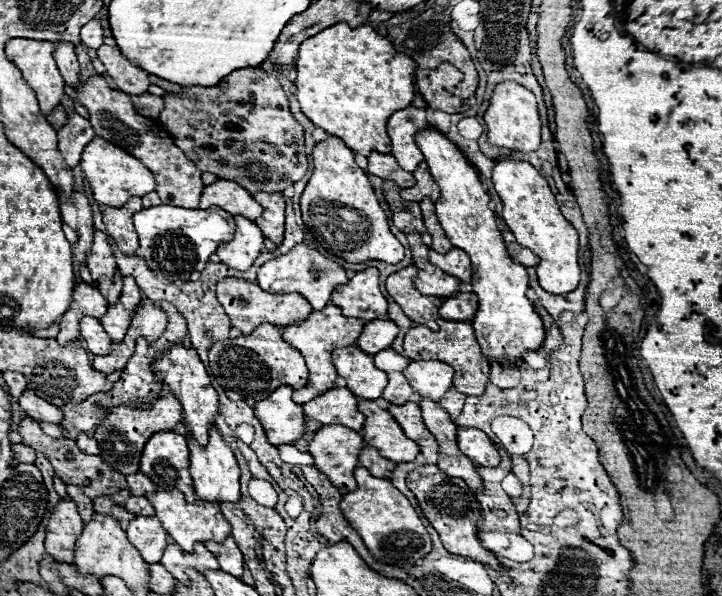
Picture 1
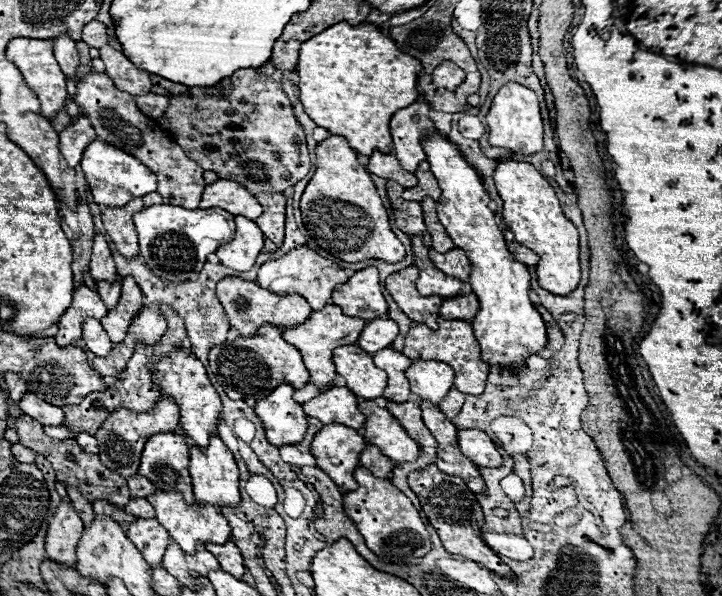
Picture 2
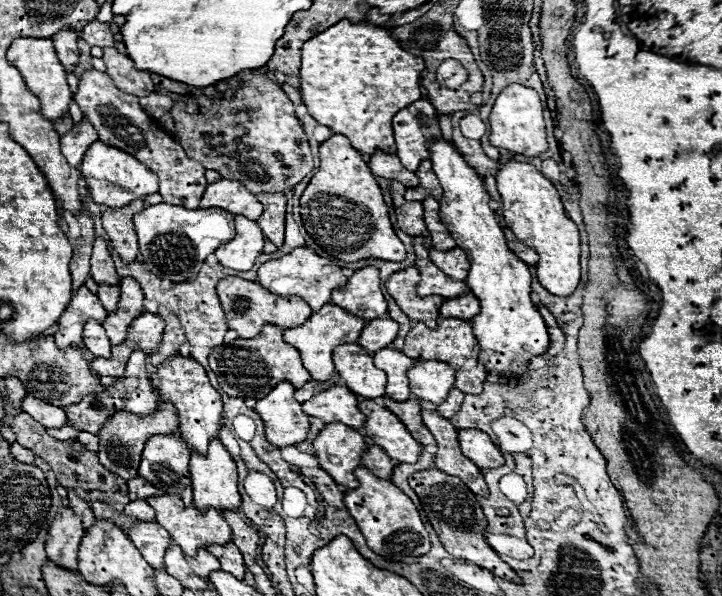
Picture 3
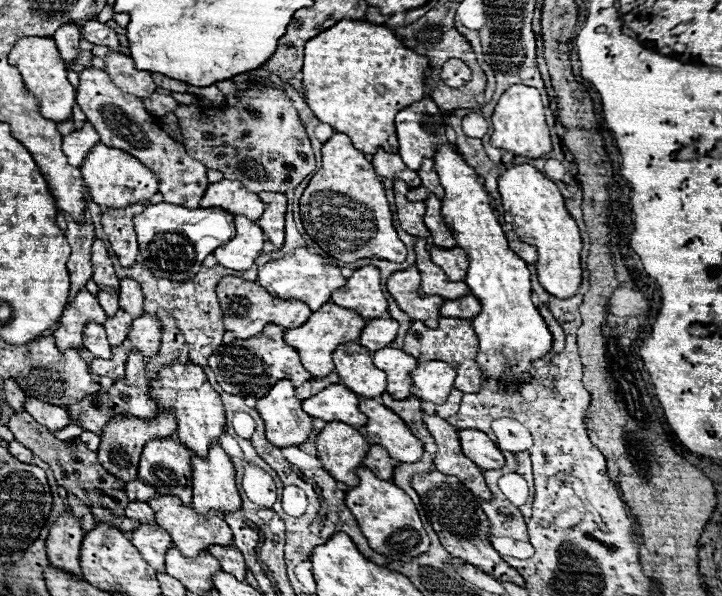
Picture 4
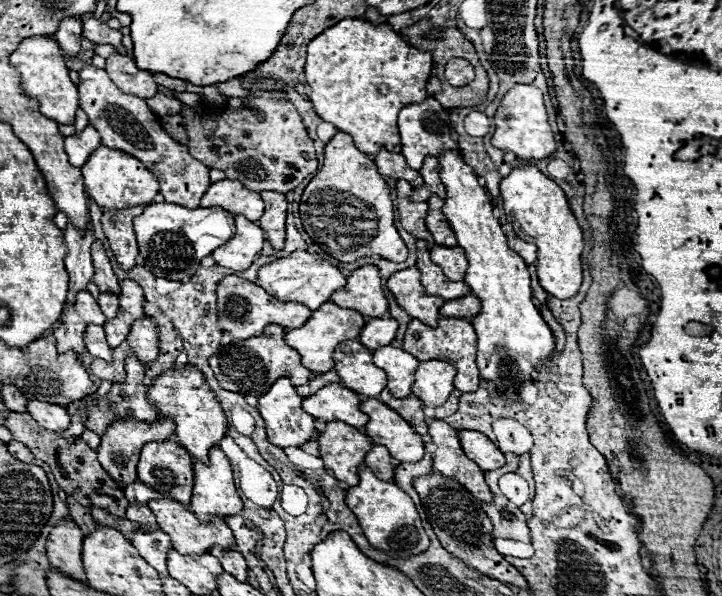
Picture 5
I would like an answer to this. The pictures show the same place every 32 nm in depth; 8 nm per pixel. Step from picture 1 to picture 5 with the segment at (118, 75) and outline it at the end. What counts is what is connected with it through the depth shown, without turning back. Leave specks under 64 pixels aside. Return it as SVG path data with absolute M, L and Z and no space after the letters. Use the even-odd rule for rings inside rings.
M122 54L108 56L106 72L124 94L134 94L138 98L150 98L156 94L158 86L152 74L146 70L138 70L130 56L122 56Z

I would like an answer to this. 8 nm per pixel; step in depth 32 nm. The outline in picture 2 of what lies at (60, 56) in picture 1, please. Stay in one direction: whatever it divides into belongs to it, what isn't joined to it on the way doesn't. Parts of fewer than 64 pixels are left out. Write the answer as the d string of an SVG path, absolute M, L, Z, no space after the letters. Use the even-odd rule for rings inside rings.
M60 36L54 40L54 56L58 60L60 70L64 72L66 80L74 78L76 80L76 70L78 70L78 52L76 52L76 44L70 42L68 36Z

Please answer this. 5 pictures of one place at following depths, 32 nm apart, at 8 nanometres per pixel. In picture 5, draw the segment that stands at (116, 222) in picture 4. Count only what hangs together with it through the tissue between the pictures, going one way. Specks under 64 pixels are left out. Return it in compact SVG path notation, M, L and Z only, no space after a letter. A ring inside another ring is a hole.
M132 206L124 210L110 208L110 210L104 210L104 216L102 216L104 234L110 242L110 248L116 254L118 266L124 270L130 270L132 266L136 266L138 244L132 228L132 218L140 214L140 210L144 210L144 206Z

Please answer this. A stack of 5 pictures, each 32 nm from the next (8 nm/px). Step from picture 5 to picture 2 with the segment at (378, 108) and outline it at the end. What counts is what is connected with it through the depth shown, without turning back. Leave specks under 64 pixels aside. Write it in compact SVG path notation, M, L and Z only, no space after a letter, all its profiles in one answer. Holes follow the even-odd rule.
M340 22L302 42L298 56L298 98L304 106L304 112L318 126L326 128L334 136L346 138L350 148L356 150L358 154L370 156L374 150L392 154L394 144L388 124L396 110L410 106L416 100L418 72L420 62L408 54L402 54L396 48L396 44L388 36L384 36L376 26L372 24L350 26L348 22Z

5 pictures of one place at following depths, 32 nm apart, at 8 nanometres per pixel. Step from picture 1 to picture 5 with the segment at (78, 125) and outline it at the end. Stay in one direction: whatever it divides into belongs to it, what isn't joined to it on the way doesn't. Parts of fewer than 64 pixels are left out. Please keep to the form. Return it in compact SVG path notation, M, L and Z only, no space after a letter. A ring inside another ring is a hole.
M90 124L82 132L74 132L72 136L64 138L64 150L68 154L70 164L76 168L84 166L84 162L96 150L96 146L100 146L100 134L96 134L96 130L92 130Z

